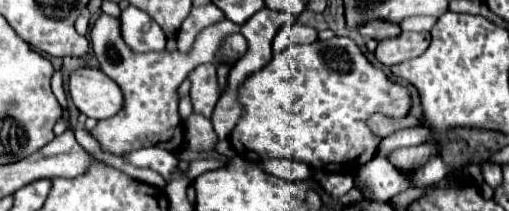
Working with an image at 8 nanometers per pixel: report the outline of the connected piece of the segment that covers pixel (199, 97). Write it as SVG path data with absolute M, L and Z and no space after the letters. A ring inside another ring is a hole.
M214 63L200 65L188 77L192 81L190 99L192 99L192 105L196 107L196 113L200 113L204 117L210 117L210 113L214 111L214 105L220 99L218 79L216 79L216 65Z

